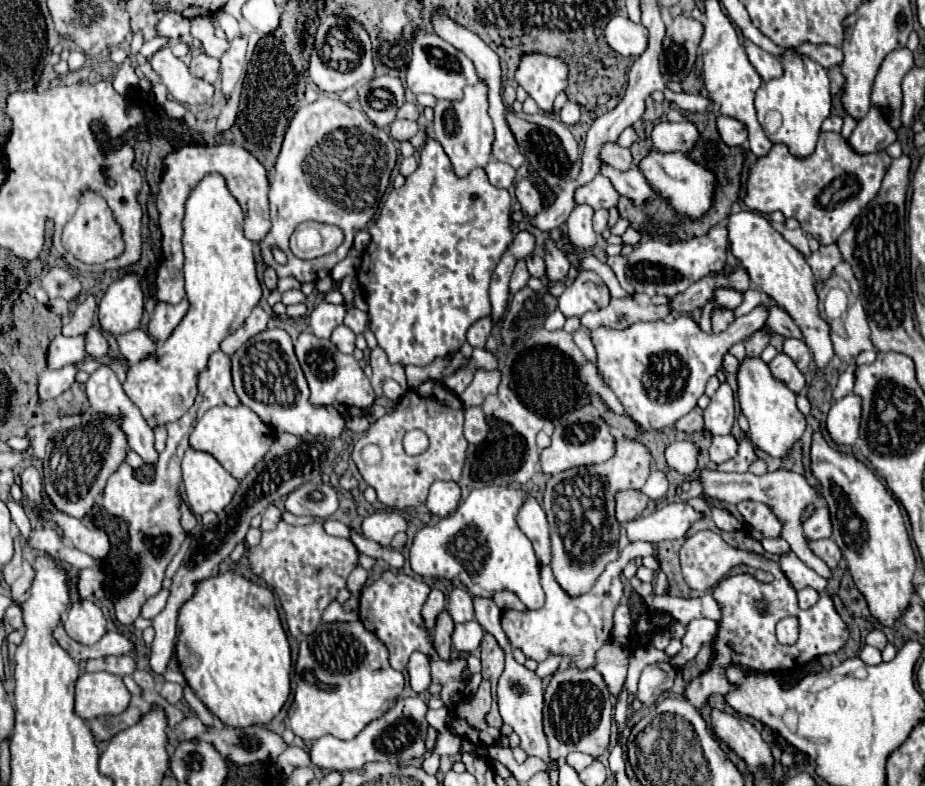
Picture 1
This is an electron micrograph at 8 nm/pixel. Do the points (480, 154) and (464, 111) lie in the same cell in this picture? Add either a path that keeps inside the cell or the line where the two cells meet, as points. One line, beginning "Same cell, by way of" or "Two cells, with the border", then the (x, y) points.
Same cell, by way of (478, 153), (465, 123)

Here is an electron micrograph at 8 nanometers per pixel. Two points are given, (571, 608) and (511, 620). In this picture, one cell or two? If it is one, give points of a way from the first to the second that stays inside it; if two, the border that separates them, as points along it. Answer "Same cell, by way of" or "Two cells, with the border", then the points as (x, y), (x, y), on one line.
Same cell, by way of (526, 620)

